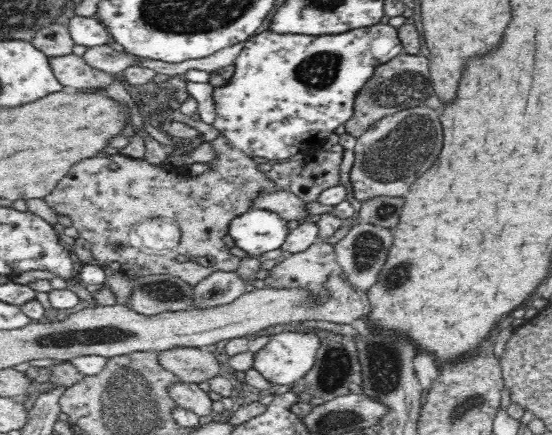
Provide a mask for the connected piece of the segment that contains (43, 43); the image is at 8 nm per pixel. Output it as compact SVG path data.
M49 24L35 33L32 44L49 58L61 57L72 53L75 42L65 24Z

